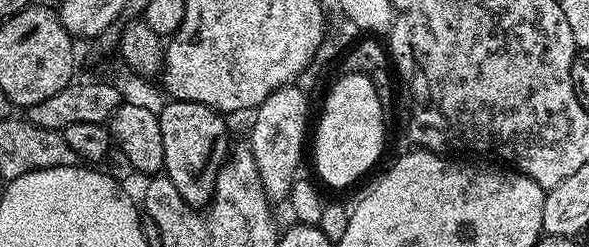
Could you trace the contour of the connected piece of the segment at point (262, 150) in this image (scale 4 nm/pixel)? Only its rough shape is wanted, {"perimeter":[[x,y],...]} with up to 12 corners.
{"perimeter":[[292,83],[253,113],[249,148],[263,189],[286,202],[309,137]]}

